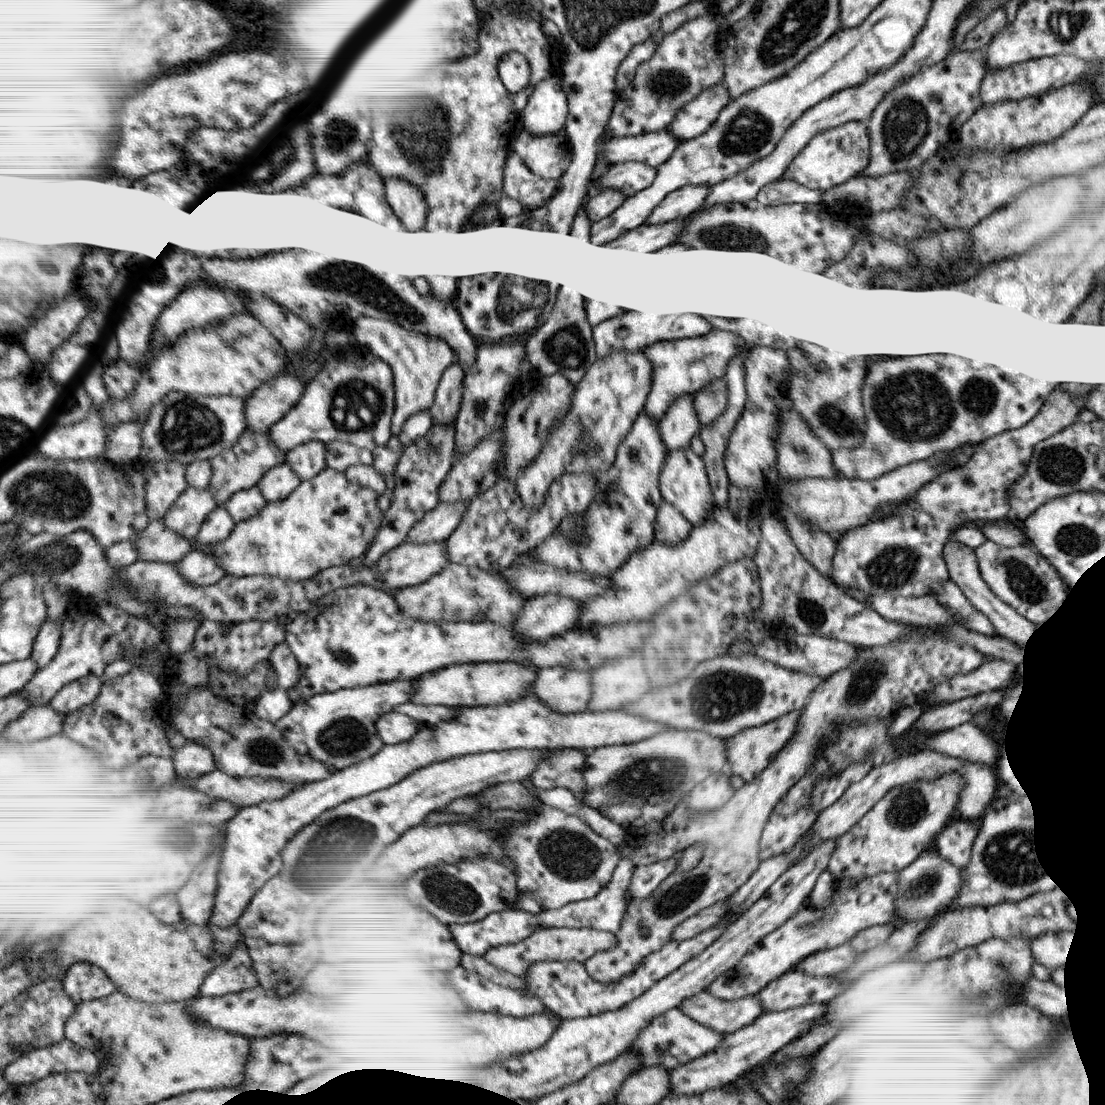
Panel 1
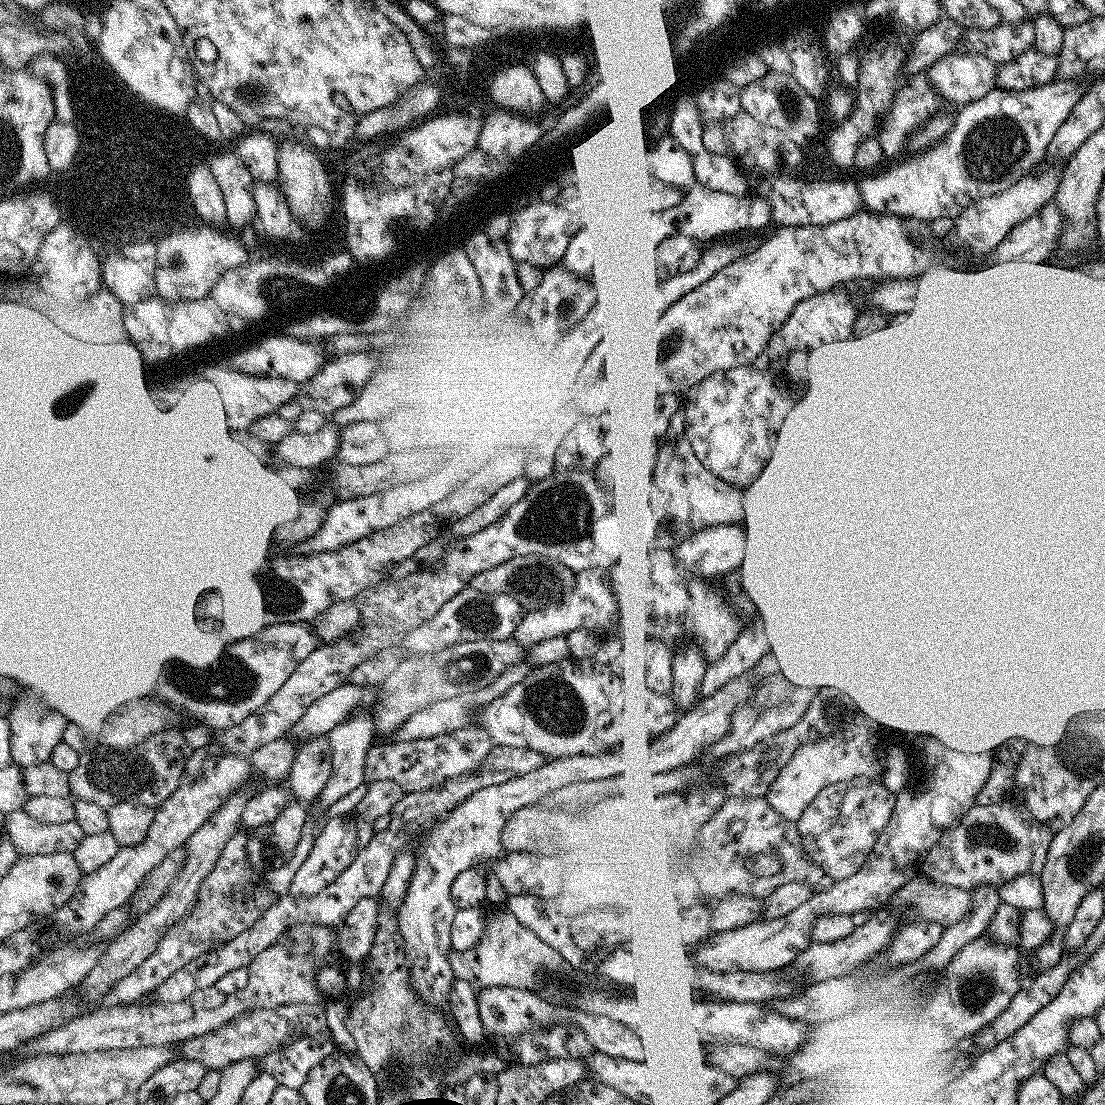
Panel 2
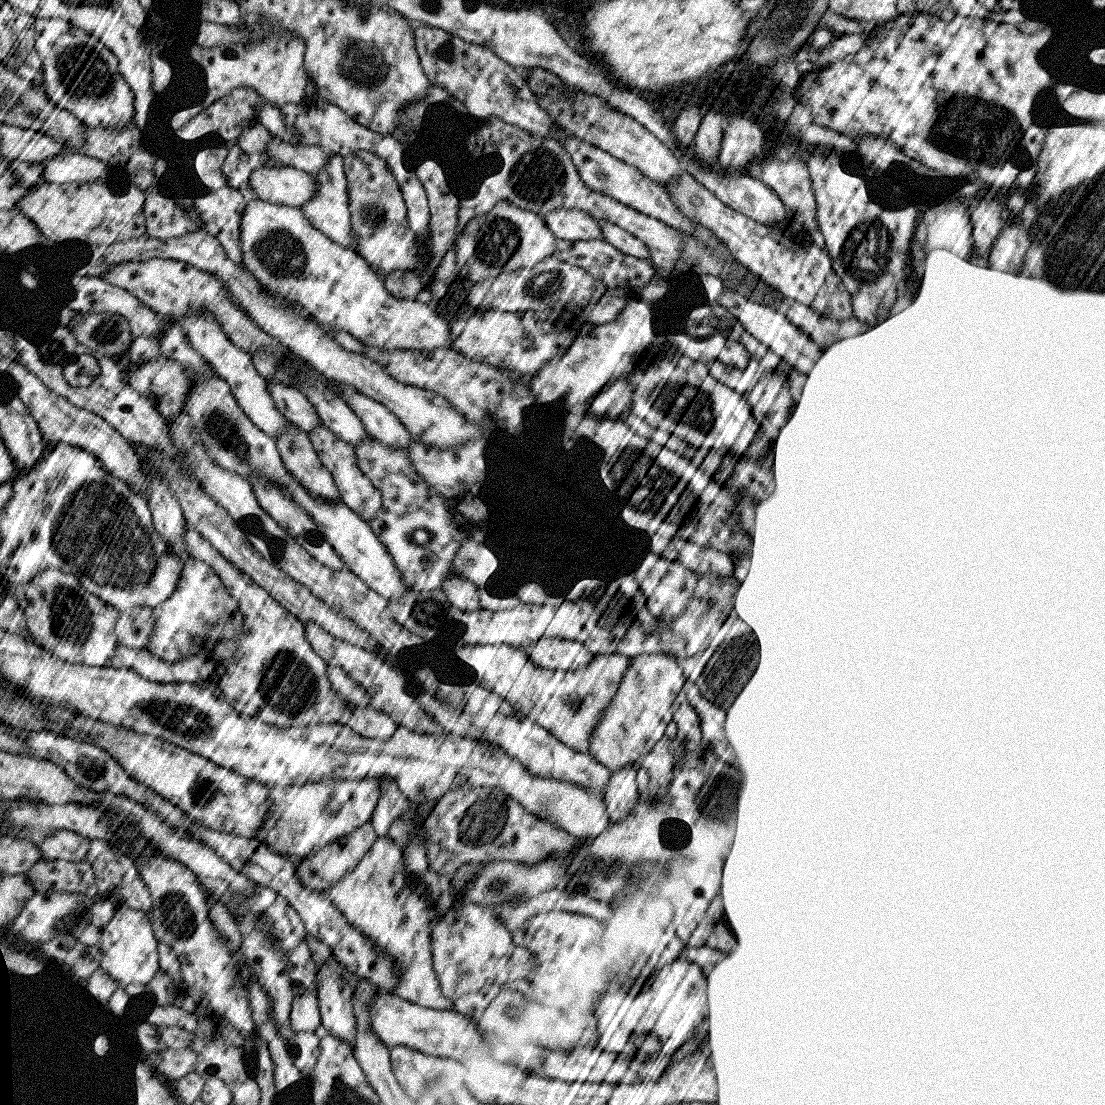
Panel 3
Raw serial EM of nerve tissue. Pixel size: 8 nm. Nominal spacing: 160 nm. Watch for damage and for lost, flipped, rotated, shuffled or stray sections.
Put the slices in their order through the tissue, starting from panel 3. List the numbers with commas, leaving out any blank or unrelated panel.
3, 2, 1

